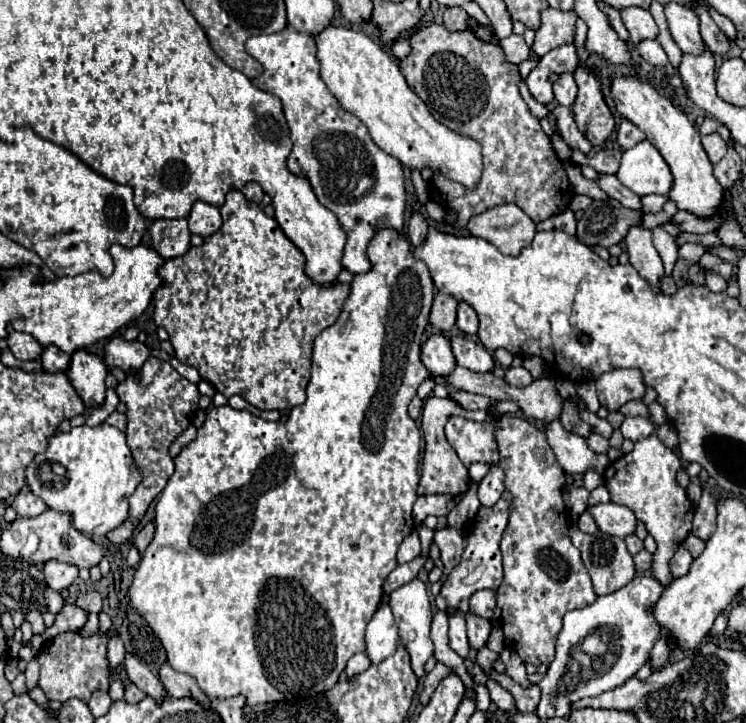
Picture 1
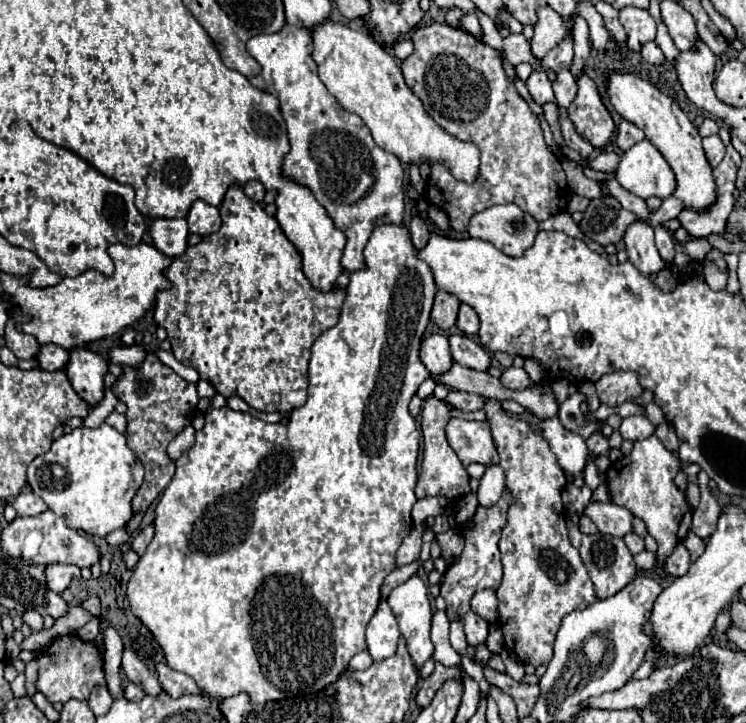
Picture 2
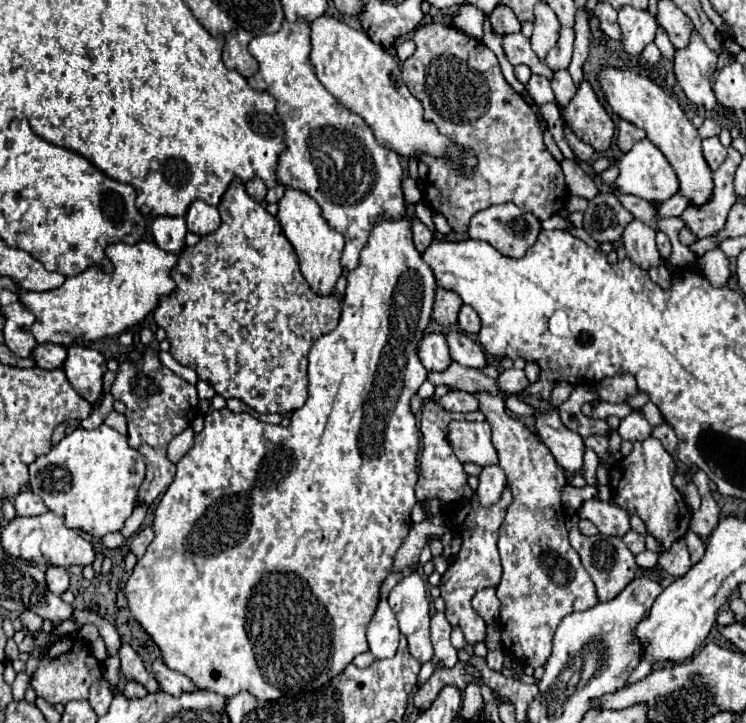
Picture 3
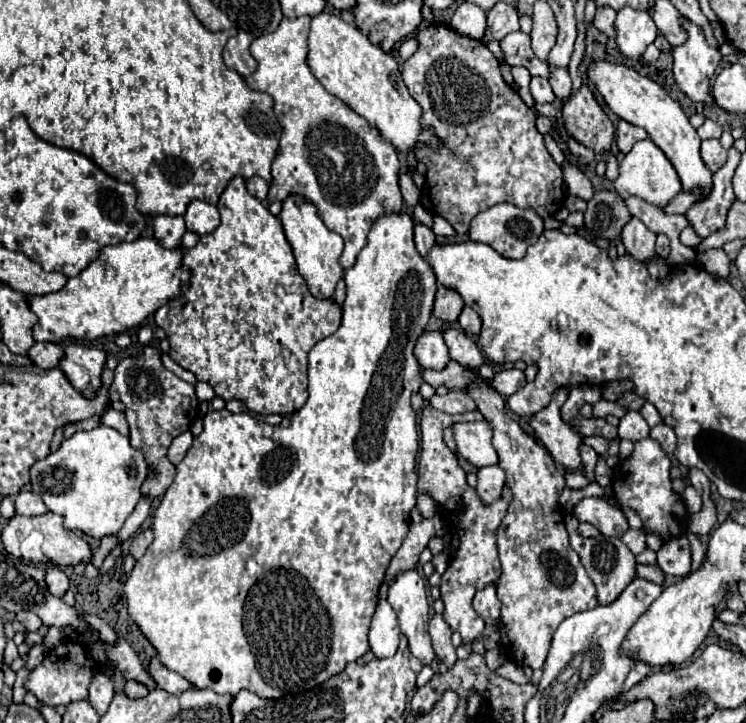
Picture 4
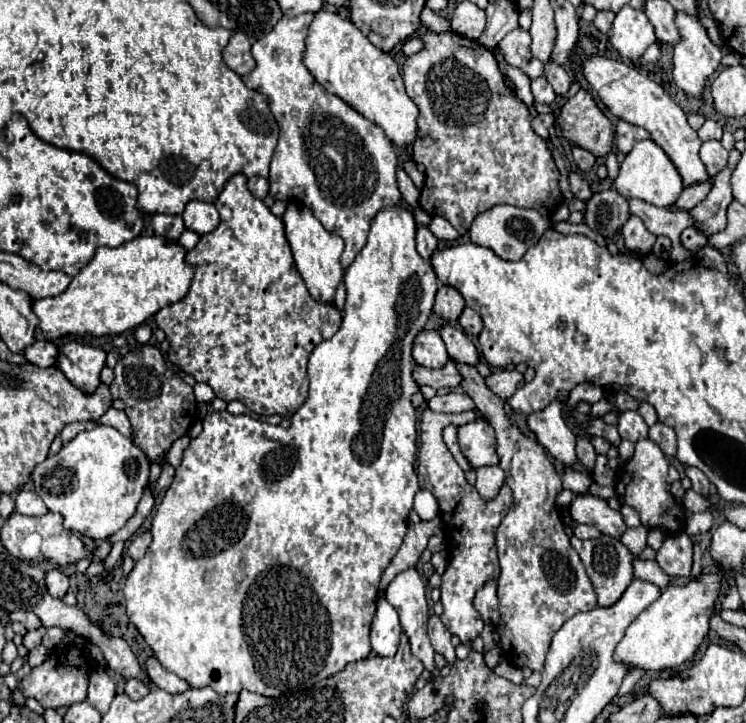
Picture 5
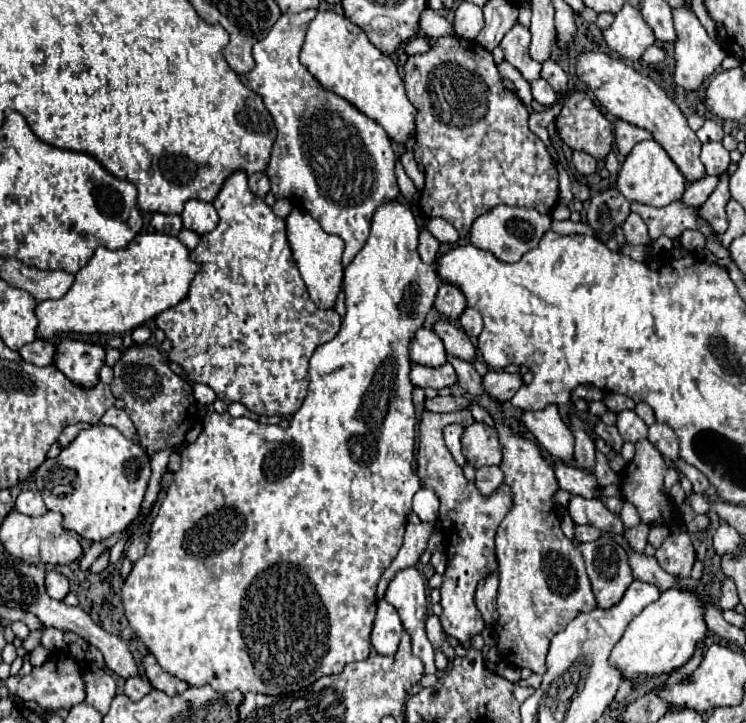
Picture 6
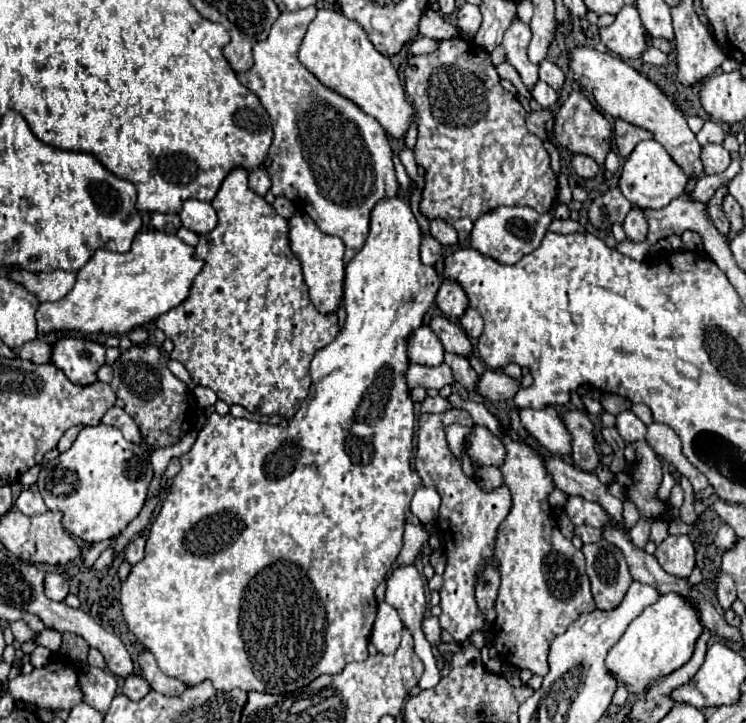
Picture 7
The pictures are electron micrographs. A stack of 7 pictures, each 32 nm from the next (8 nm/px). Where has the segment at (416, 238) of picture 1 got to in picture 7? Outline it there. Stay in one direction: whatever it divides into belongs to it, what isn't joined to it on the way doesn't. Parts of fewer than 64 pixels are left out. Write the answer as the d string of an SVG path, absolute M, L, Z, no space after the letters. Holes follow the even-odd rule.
M422 234L420 258L424 264L434 266L438 260L442 260L442 244L436 238L432 238L430 234Z

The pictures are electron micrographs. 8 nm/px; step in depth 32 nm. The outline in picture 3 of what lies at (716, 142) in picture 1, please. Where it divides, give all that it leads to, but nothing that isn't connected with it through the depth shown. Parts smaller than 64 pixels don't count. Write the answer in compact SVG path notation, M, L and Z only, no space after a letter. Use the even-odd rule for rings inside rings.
M718 136L704 138L704 140L702 140L702 150L704 150L704 158L706 158L706 162L708 162L710 170L716 170L716 168L724 162L726 148L720 144Z

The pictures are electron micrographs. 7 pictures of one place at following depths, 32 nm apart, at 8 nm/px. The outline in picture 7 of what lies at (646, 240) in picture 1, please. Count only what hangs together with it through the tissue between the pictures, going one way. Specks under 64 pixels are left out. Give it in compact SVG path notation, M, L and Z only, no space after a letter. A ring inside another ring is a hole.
M632 208L622 224L628 240L632 242L644 242L646 234L648 234L648 222L644 220L644 216L640 216L638 208Z

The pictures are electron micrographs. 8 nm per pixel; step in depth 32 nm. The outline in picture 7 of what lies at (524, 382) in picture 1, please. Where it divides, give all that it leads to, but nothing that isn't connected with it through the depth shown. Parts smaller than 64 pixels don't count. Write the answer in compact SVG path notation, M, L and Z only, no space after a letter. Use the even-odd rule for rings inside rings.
M486 370L484 376L480 378L478 384L478 394L488 398L488 400L496 400L496 402L506 402L510 400L520 388L520 382L504 372L496 372L496 370Z

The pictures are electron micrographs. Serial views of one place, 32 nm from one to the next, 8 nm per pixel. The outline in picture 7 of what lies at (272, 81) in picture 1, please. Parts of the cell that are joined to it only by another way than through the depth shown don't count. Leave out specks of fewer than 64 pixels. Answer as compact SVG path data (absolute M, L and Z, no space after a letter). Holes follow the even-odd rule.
M316 6L304 8L300 12L282 12L280 18L274 22L268 38L254 46L254 66L248 72L238 74L238 80L260 98L262 106L272 118L274 126L274 140L270 148L272 164L266 170L272 180L272 194L276 198L278 196L288 198L296 206L296 210L308 214L320 226L322 232L342 238L342 242L346 244L344 264L348 264L366 242L372 208L380 200L396 196L398 182L392 162L394 154L380 122L364 114L352 100L320 84L318 78L300 64L298 48L314 16L316 16Z

